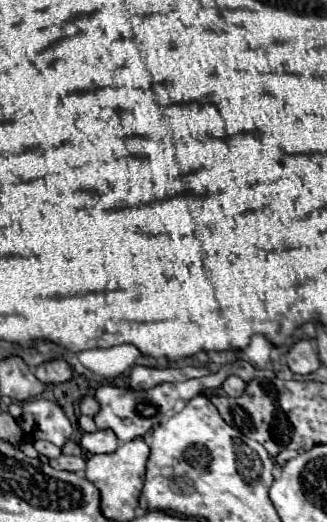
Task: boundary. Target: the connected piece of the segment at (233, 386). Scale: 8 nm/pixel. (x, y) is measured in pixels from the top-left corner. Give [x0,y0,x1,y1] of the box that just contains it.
[223,376,245,396]

